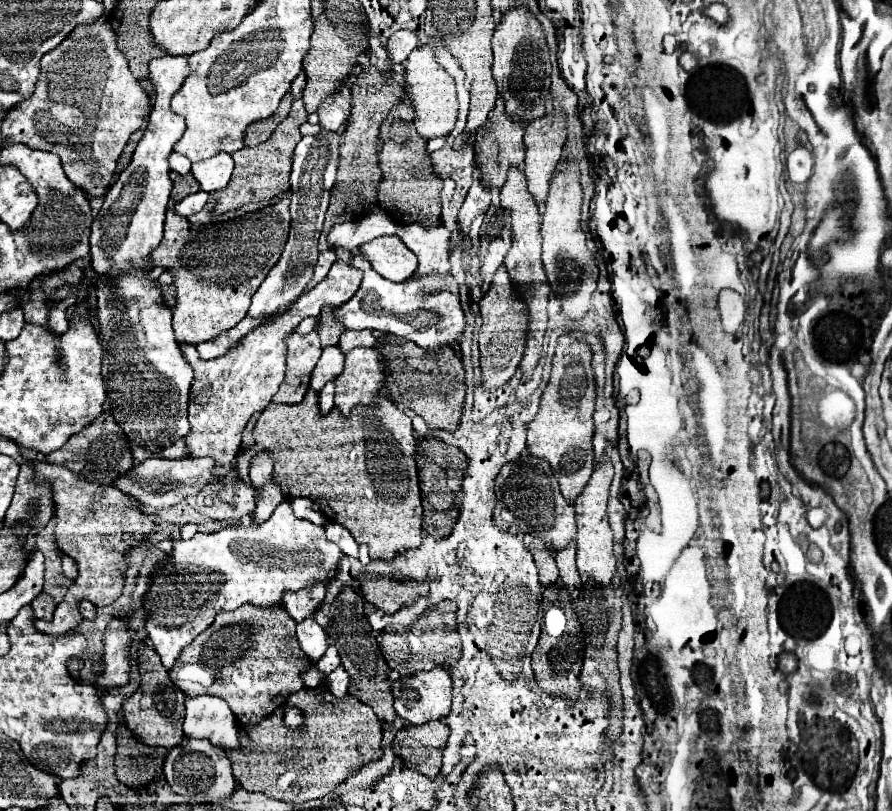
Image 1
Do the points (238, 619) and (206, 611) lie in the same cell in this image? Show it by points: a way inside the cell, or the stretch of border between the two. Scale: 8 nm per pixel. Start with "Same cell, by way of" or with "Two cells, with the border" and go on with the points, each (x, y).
Two cells, with the border (169, 670), (174, 668), (180, 653), (214, 622), (218, 613), (234, 611), (234, 609), (241, 607), (244, 603), (253, 603), (258, 607), (281, 605)

